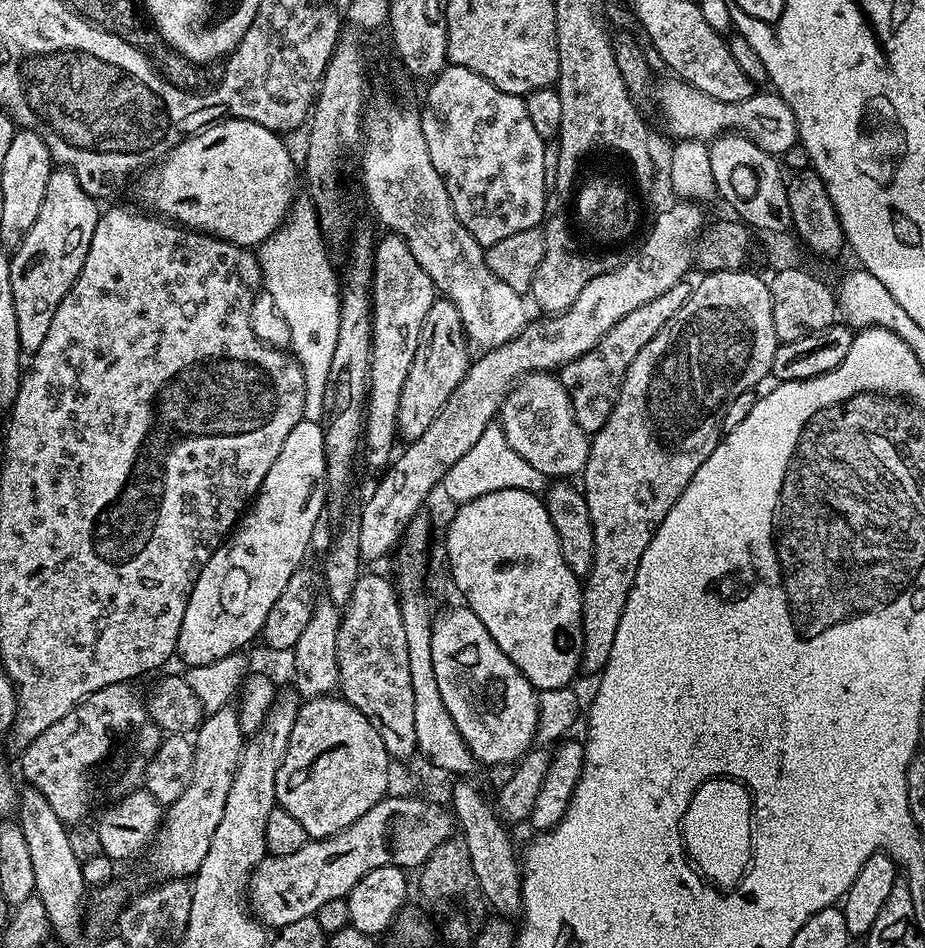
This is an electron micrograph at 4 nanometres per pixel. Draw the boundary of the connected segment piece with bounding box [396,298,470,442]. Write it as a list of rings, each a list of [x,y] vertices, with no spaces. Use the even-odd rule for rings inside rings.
[[[438,298],[430,306],[426,322],[422,322],[418,351],[414,354],[414,363],[410,366],[410,374],[406,374],[406,386],[402,386],[402,398],[398,401],[396,430],[401,441],[411,442],[422,438],[430,422],[438,418],[438,410],[446,406],[446,398],[454,394],[458,382],[462,382],[468,372],[470,355],[467,348],[470,348],[470,344],[465,337],[458,310],[448,300]]]

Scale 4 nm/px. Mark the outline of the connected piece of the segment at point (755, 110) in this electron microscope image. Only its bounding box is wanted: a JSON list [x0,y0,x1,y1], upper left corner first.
[659,78,798,157]

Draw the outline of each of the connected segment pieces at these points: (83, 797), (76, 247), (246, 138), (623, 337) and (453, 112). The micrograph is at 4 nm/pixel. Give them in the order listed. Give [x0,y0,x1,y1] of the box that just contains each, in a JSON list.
[[18,683,162,826],[10,166,102,354],[135,119,298,250],[558,282,693,434],[420,64,550,246]]

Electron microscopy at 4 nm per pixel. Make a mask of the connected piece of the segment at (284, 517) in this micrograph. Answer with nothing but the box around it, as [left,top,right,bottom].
[176,420,326,668]

